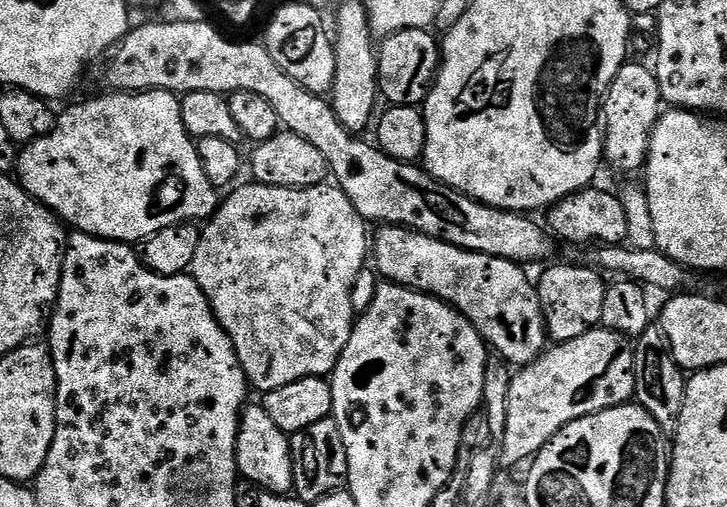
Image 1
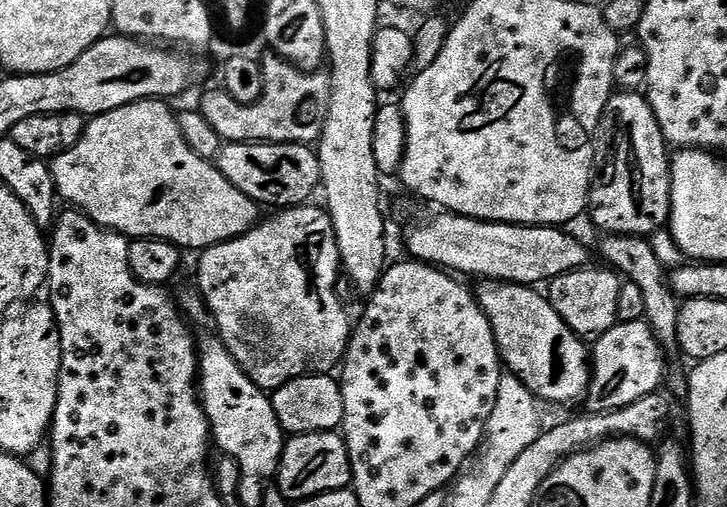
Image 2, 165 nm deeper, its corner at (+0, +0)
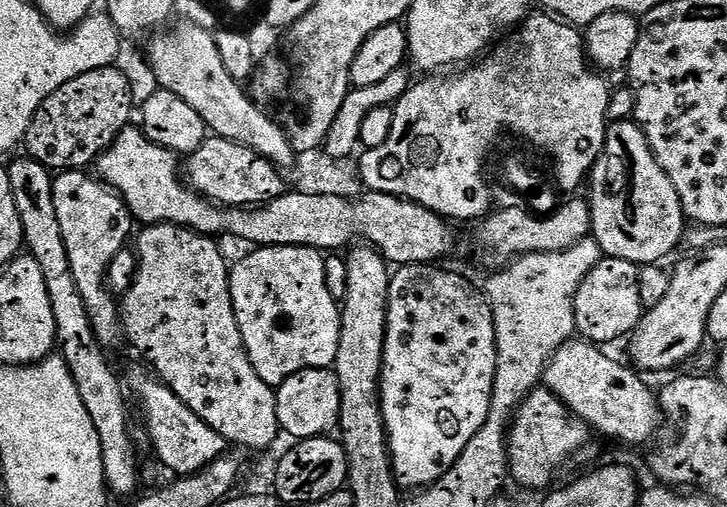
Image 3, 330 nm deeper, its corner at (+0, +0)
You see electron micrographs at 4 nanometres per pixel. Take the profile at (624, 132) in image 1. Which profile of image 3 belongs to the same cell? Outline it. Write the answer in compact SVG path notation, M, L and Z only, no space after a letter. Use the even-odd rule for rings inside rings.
M613 119L609 123L608 133L604 139L602 159L595 165L594 171L591 173L591 184L591 235L599 242L601 253L605 257L622 258L637 266L660 264L679 246L680 239L684 236L686 217L682 210L682 202L678 198L678 190L674 190L674 182L670 182L670 178L664 173L662 166L658 166L648 145L646 134L635 119Z

